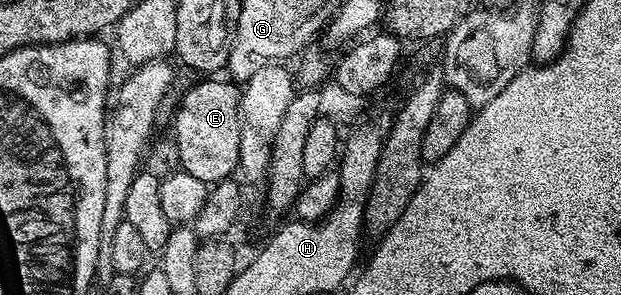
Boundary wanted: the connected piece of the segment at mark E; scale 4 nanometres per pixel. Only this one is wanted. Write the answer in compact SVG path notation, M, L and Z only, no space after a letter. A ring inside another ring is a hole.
M202 78L187 90L172 132L180 150L181 171L200 178L207 186L231 179L240 168L242 94L237 83L214 79L218 78Z

